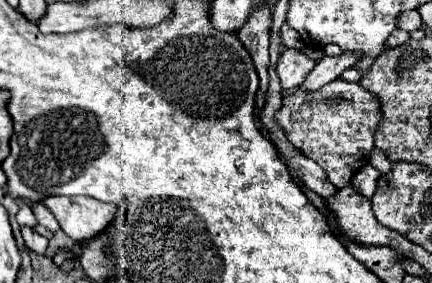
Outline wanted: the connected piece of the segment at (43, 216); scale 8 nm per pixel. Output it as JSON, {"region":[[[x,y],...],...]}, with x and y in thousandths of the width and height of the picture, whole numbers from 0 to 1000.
{"region":[[[76,714],[76,721],[72,721],[72,735],[76,735],[76,756],[86,763],[86,784],[90,784],[90,792],[109,799],[118,820],[137,813],[137,792],[132,792],[132,777],[127,777],[127,763],[118,756],[118,742],[113,742],[109,728],[100,728],[95,714]]]}

